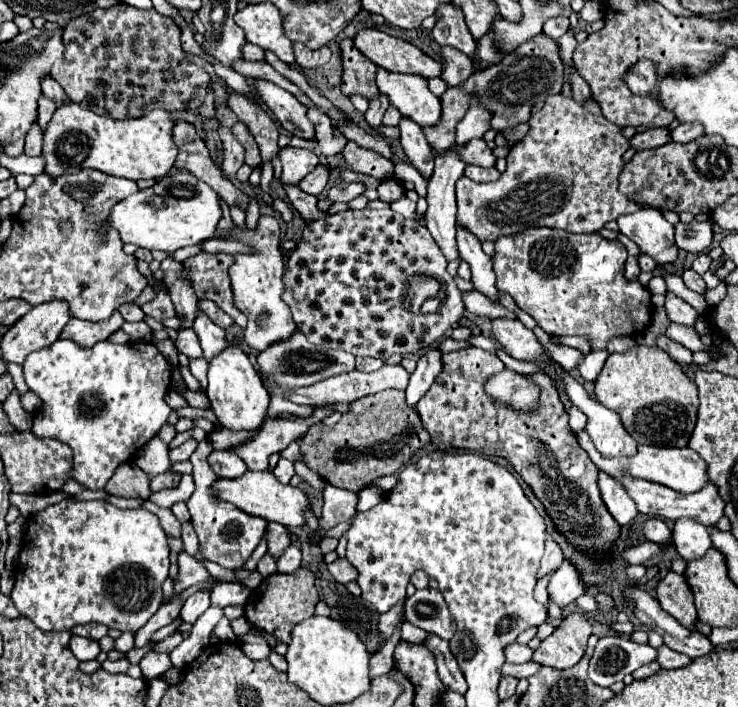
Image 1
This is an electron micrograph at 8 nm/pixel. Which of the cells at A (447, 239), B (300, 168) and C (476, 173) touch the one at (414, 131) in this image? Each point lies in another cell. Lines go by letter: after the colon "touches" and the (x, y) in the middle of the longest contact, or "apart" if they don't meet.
A: touches (433, 168)
B: apart
C: apart

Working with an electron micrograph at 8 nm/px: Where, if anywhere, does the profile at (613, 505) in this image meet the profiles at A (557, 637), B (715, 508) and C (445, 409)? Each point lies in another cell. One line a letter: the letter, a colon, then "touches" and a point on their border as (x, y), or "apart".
A: apart
B: touches (629, 495)
C: touches (604, 501)

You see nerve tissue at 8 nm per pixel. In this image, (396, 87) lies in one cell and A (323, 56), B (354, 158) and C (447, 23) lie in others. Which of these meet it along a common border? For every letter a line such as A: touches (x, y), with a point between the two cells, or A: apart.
A: apart
B: apart
C: apart

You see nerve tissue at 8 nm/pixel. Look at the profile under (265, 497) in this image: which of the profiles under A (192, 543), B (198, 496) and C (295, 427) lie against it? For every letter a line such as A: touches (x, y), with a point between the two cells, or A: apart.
A: apart
B: touches (234, 505)
C: touches (258, 470)

